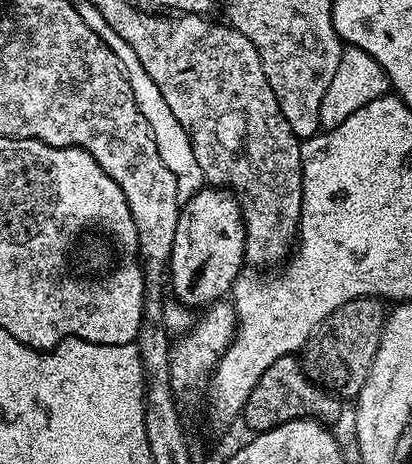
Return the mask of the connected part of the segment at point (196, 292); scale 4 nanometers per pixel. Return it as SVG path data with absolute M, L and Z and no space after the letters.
M221 186L201 187L191 199L181 204L181 212L177 215L175 244L171 246L167 265L167 284L168 287L173 287L172 298L183 302L186 309L201 310L216 300L228 297L229 286L232 282L234 285L235 278L242 275L244 256L245 219L241 216L241 205L235 199L234 193Z

